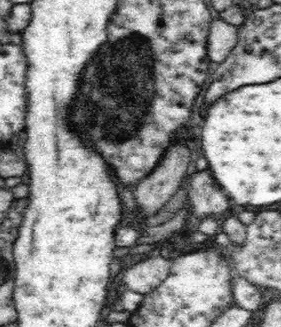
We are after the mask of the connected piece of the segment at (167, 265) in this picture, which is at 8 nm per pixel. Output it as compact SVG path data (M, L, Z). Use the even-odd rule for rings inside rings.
M160 256L150 259L142 257L130 268L122 270L122 284L126 290L136 294L150 294L170 274L172 262L173 260L164 260Z

